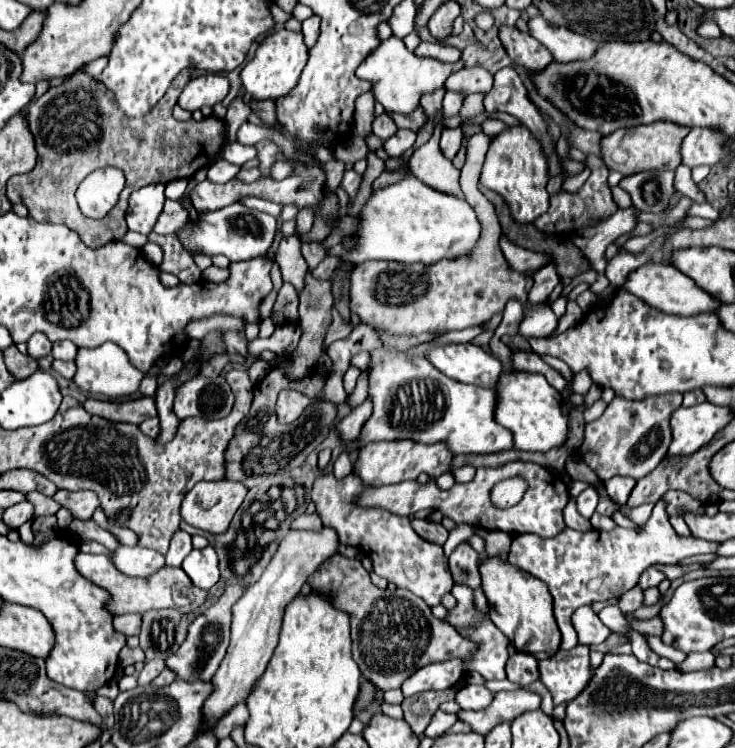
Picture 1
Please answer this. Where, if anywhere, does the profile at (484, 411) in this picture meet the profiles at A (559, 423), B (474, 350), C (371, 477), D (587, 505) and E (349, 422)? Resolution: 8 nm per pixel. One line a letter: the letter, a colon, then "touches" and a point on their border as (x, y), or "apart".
A: touches (498, 422)
B: touches (457, 380)
C: touches (412, 441)
D: apart
E: touches (369, 416)

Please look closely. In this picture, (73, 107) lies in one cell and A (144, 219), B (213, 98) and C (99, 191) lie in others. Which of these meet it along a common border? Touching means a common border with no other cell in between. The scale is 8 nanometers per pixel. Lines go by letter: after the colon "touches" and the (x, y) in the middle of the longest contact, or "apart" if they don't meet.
A: touches (130, 195)
B: touches (182, 91)
C: touches (118, 195)

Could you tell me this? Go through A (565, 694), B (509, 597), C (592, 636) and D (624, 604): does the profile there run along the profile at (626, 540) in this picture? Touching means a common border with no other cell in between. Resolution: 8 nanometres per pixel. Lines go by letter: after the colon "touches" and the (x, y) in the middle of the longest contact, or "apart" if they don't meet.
A: touches (568, 649)
B: touches (548, 592)
C: touches (572, 623)
D: touches (626, 591)

